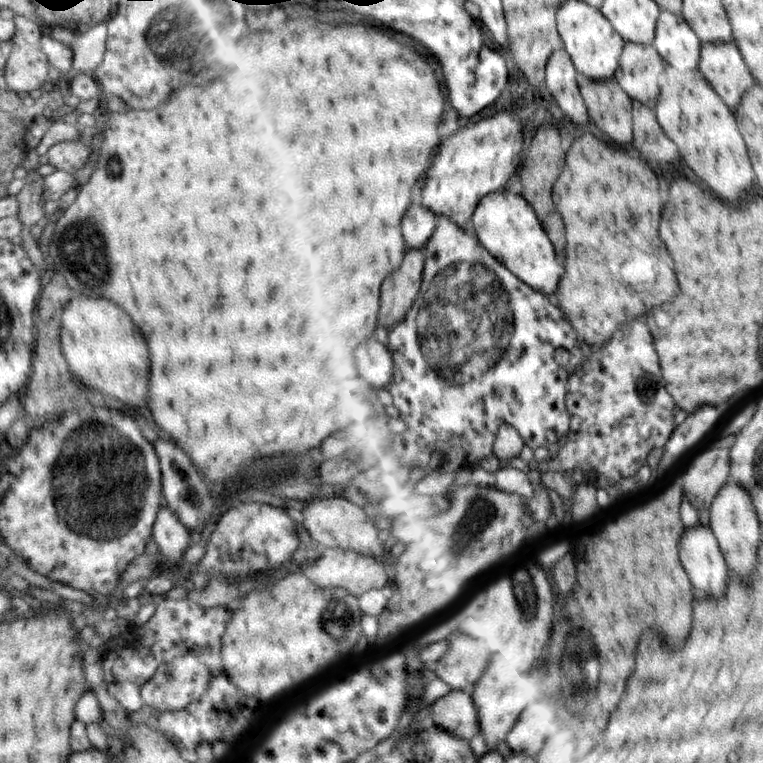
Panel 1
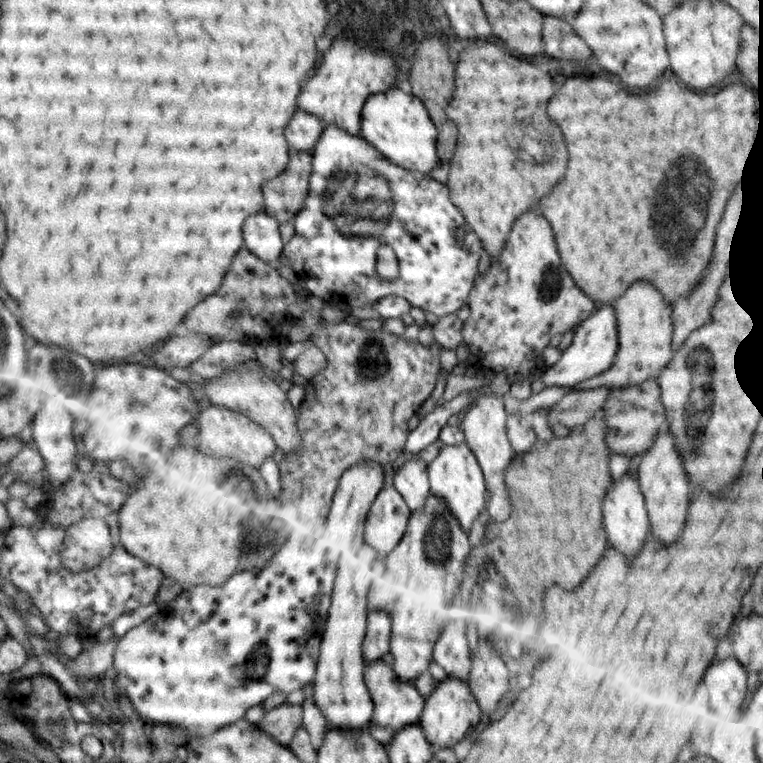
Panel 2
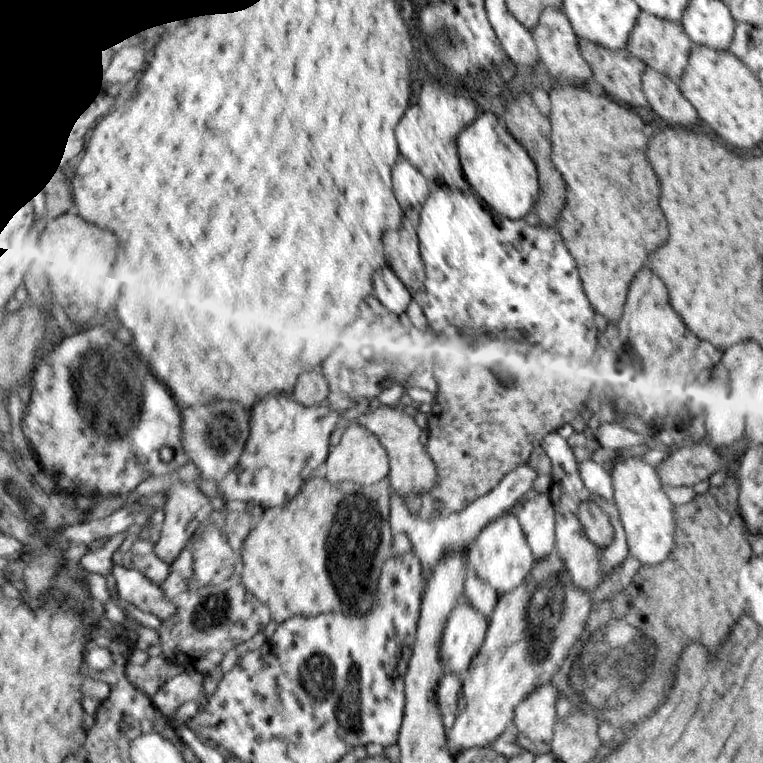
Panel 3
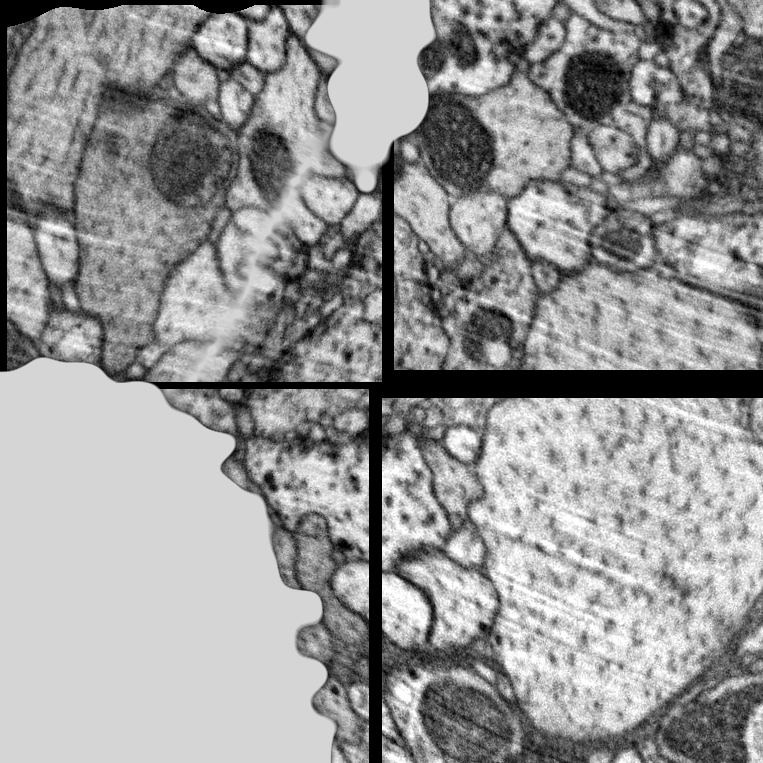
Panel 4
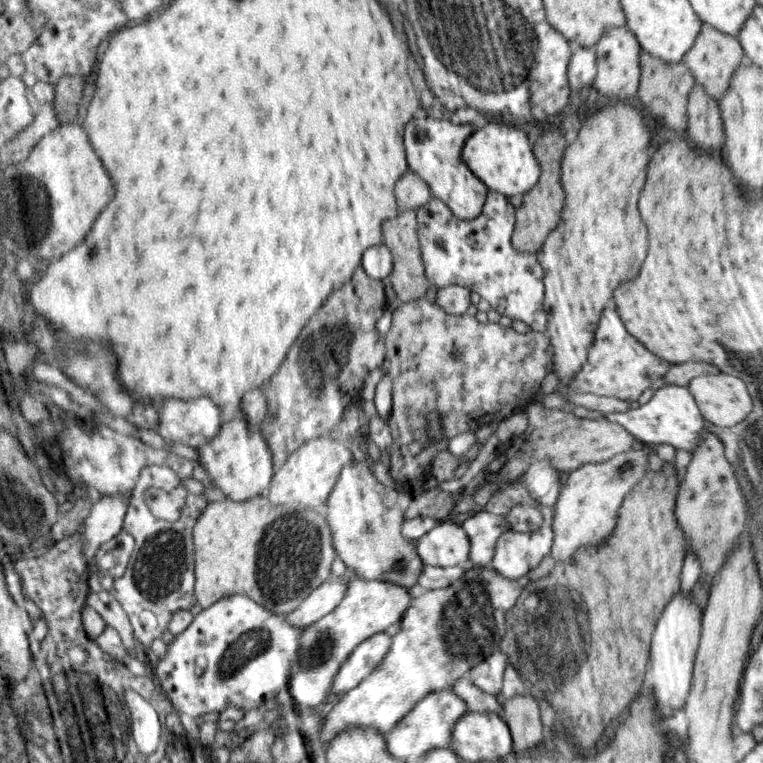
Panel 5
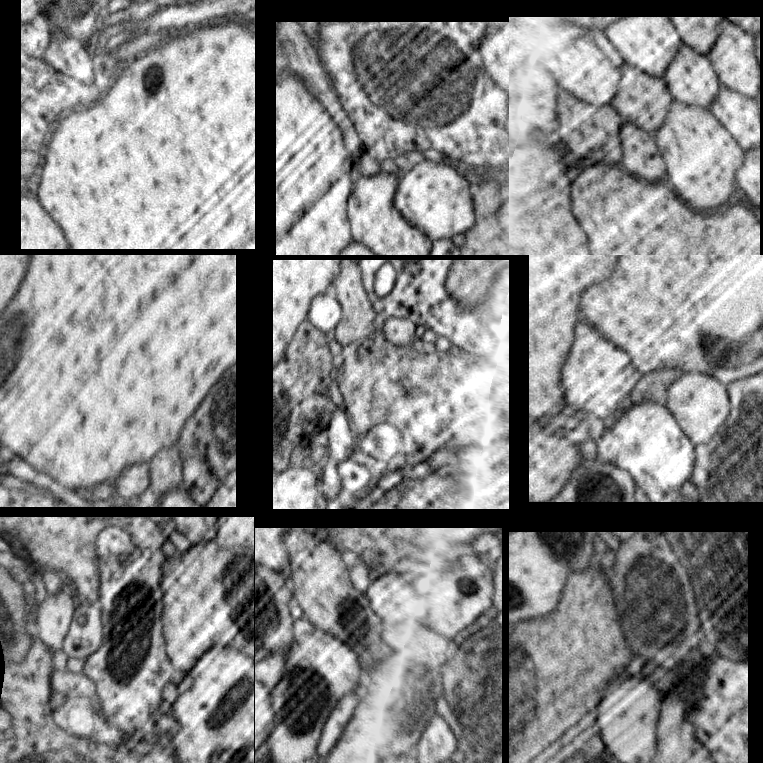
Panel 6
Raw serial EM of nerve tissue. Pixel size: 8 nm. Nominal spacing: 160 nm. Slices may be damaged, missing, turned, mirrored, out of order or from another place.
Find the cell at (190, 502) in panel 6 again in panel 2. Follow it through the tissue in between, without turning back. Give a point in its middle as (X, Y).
(137, 408)

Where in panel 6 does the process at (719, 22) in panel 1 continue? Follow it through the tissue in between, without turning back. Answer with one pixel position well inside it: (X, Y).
(732, 58)

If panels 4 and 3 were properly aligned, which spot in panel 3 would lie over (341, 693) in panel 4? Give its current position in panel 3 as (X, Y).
(549, 72)

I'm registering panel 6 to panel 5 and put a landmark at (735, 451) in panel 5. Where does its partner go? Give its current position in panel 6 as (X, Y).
(714, 474)

